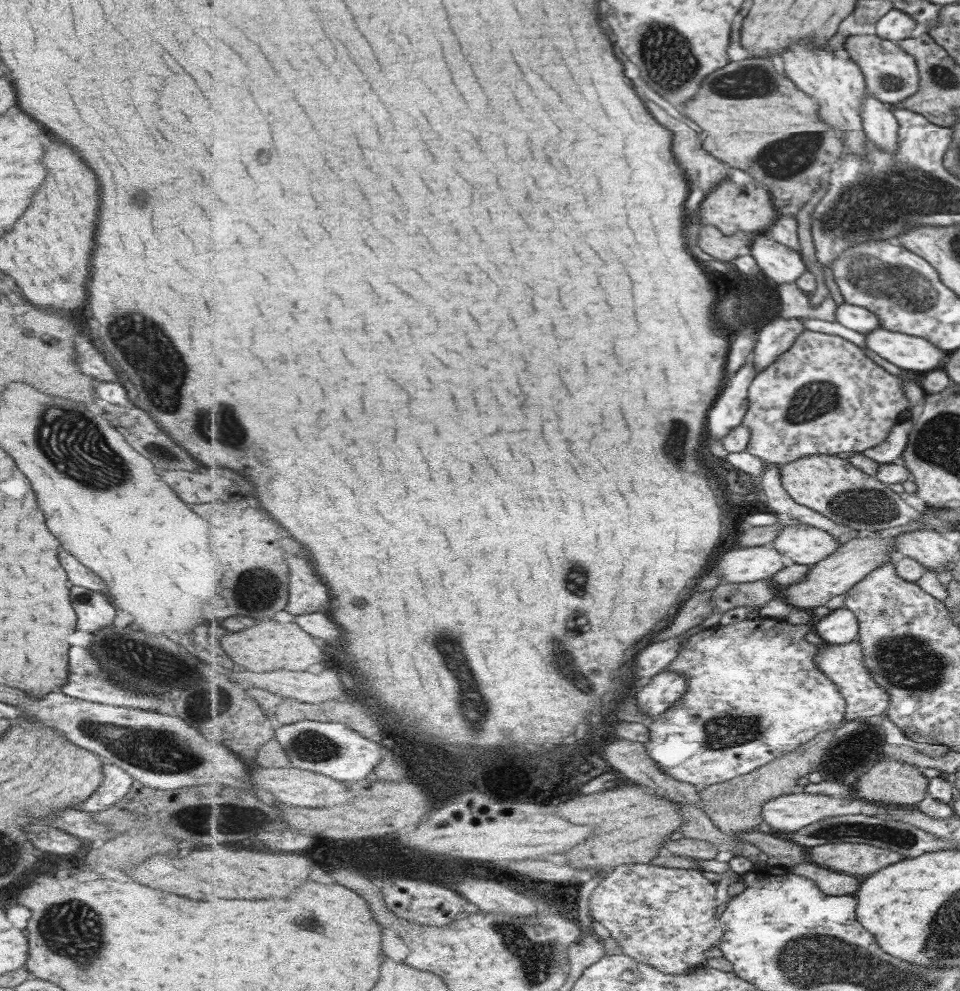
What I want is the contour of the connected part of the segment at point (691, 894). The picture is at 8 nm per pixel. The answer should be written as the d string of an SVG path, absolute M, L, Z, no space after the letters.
M647 863L616 864L593 890L589 898L589 914L597 928L621 945L625 954L654 966L665 974L687 974L708 959L705 952L720 945L726 926L717 916L717 883L698 870L663 868Z

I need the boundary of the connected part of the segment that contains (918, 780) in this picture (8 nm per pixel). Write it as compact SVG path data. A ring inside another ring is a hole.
M879 762L863 774L853 795L883 804L915 808L924 796L928 796L927 785L928 779L911 765Z

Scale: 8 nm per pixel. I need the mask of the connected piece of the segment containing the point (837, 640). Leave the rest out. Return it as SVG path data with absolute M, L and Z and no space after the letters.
M847 607L829 612L829 614L815 622L815 631L824 642L835 646L848 645L858 641L860 636L860 622L857 615Z

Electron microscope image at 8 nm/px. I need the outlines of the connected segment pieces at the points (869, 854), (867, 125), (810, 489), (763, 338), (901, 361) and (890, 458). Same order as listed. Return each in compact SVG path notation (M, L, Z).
M839 843L839 844L823 844L809 849L809 861L812 863L817 862L825 868L833 868L833 870L841 870L847 874L873 874L893 862L901 860L899 854L883 850L883 848L875 848L869 844L856 844L856 843Z
M866 93L866 101L862 104L862 119L865 132L877 150L886 154L897 151L899 125L886 103Z
M814 454L812 457L800 458L778 467L782 485L795 502L842 525L847 524L853 531L863 530L865 533L865 528L861 526L871 526L869 531L879 531L908 525L920 518L920 513L907 506L886 484L859 470L849 459L839 455Z
M778 315L766 322L758 332L754 350L757 373L767 370L779 356L785 354L805 329L805 323L800 318Z
M883 327L866 334L866 346L893 366L904 372L916 372L919 376L935 370L943 358L943 350L928 340Z
M899 424L889 430L889 434L883 442L876 444L873 448L865 450L863 454L872 458L875 462L889 464L900 461L902 450L906 445L907 436L910 432L911 424Z

